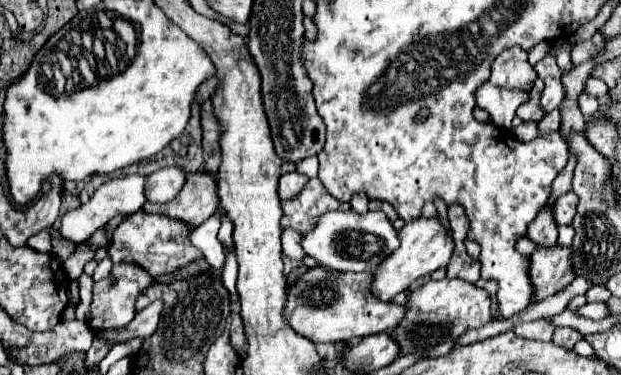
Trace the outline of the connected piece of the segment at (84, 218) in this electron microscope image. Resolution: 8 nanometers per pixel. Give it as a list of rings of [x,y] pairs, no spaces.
[[[124,175],[124,177],[114,177],[106,183],[102,183],[98,187],[98,191],[92,195],[92,199],[88,203],[84,203],[80,209],[68,211],[62,217],[62,229],[60,235],[70,239],[72,243],[82,243],[86,241],[98,227],[106,225],[112,217],[116,215],[132,215],[136,211],[140,211],[146,203],[146,195],[144,195],[144,185],[146,185],[146,175]]]

